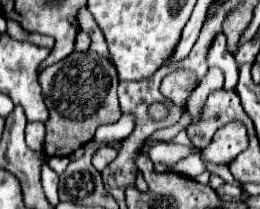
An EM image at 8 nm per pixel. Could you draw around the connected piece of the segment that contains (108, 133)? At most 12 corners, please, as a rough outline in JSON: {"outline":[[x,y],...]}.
{"outline":[[122,113],[116,123],[98,127],[92,141],[122,141],[136,117]]}

